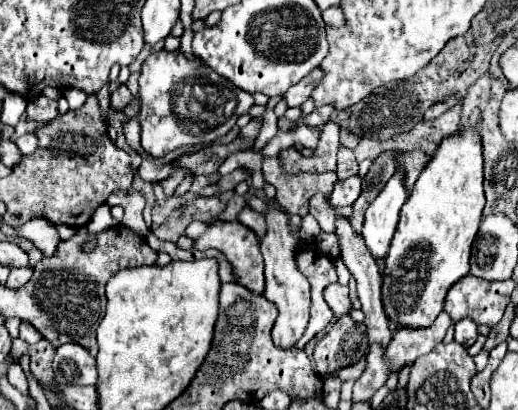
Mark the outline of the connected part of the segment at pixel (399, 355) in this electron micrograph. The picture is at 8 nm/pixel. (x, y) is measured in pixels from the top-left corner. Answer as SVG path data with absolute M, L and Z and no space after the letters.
M442 311L432 327L422 331L396 331L388 351L384 355L390 373L398 373L402 367L412 365L420 355L430 353L446 335L446 329L452 325L450 317Z

